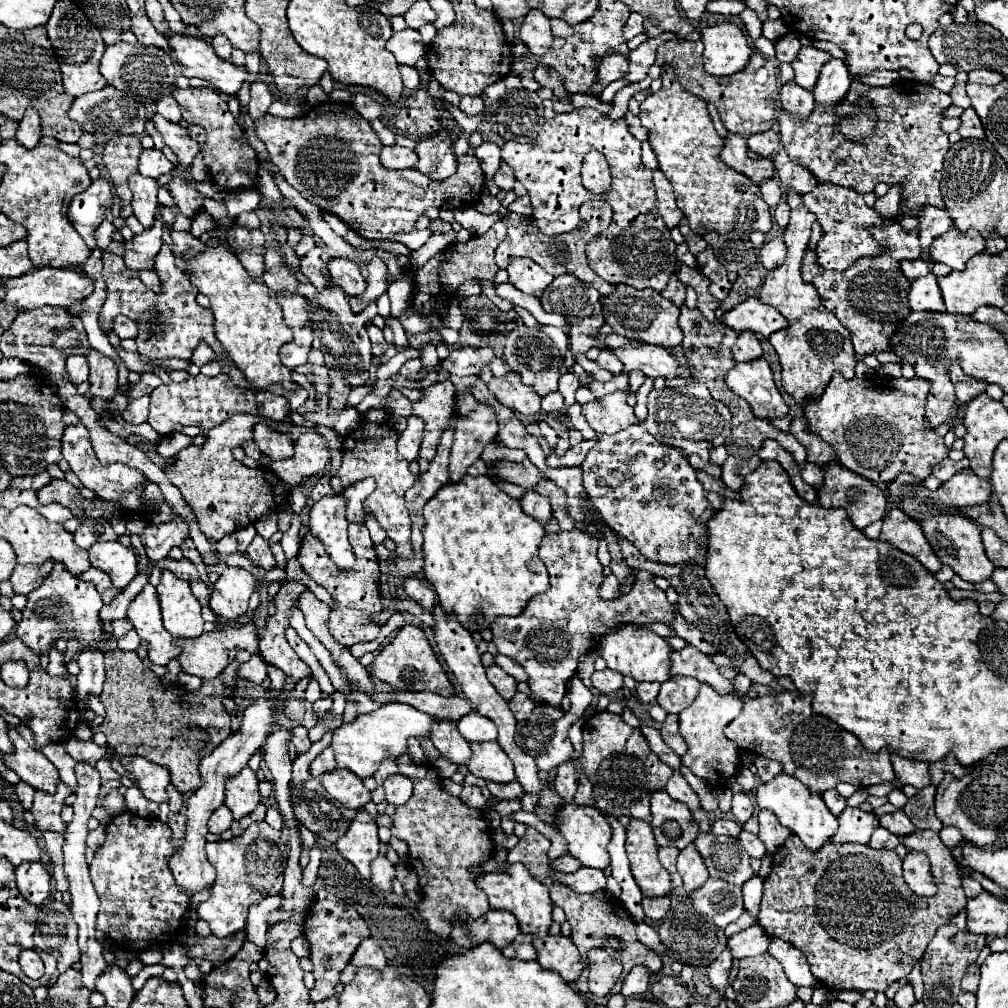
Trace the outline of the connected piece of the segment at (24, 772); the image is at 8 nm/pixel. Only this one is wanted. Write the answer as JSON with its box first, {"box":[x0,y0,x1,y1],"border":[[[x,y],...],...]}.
{"box":[3,727,59,795],"border":[[[9,727],[9,739],[13,743],[13,753],[5,753],[3,763],[15,771],[21,781],[53,795],[59,781],[55,765],[41,751],[33,749],[15,727]]]}

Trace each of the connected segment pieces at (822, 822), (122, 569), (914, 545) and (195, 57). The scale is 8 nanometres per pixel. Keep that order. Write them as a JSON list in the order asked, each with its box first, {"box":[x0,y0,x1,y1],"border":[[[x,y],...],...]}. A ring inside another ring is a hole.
[{"box":[755,773,837,851],"border":[[[781,773],[769,783],[761,783],[755,793],[759,809],[773,811],[781,825],[789,827],[809,851],[819,851],[825,843],[831,841],[831,837],[837,833],[837,817],[827,809],[827,805],[821,801],[821,795],[813,795],[801,781],[795,777]]]},{"box":[89,541,137,589],"border":[[[119,541],[95,543],[89,551],[91,565],[105,571],[111,577],[111,583],[117,589],[123,589],[137,575],[137,557],[135,551],[123,547]]]},{"box":[883,509,941,573],"border":[[[891,509],[889,515],[883,519],[883,539],[889,541],[893,547],[901,549],[915,557],[927,571],[937,573],[941,569],[939,557],[933,553],[931,545],[927,543],[919,521],[909,517],[899,509]]]},{"box":[163,31,249,95],"border":[[[165,31],[163,35],[167,37],[169,49],[173,51],[175,61],[181,65],[181,73],[185,77],[205,79],[219,91],[235,95],[249,75],[245,67],[235,67],[229,61],[219,59],[213,47],[207,45],[201,37],[173,31]]]}]

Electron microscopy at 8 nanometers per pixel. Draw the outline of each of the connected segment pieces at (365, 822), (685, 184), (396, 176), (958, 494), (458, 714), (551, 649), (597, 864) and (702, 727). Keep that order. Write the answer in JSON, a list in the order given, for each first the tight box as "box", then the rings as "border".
[{"box":[335,809,379,879],"border":[[[359,809],[359,813],[353,817],[347,833],[337,839],[335,849],[351,863],[357,867],[357,871],[369,879],[371,869],[369,863],[379,855],[379,837],[377,837],[377,825],[373,817],[365,811]]]},{"box":[639,65,771,235],"border":[[[671,65],[663,67],[661,79],[663,79],[663,87],[657,93],[651,93],[641,103],[639,119],[641,119],[641,125],[645,129],[649,129],[649,145],[657,155],[659,169],[673,185],[673,191],[677,197],[677,207],[689,219],[689,227],[693,229],[693,233],[697,233],[697,235],[705,235],[709,231],[715,231],[719,235],[729,233],[729,231],[743,231],[747,235],[753,231],[767,233],[771,229],[769,207],[761,199],[761,191],[757,185],[751,185],[751,181],[747,181],[747,177],[743,177],[741,173],[735,173],[735,169],[729,169],[719,159],[719,139],[721,137],[717,135],[713,121],[707,113],[707,103],[703,99],[687,93],[679,85],[677,75],[671,69]]]},{"box":[255,101,485,239],"border":[[[329,101],[325,105],[311,107],[305,115],[297,119],[281,119],[281,117],[265,115],[255,121],[255,129],[257,129],[259,139],[265,143],[271,155],[271,161],[277,165],[279,173],[287,179],[287,183],[295,187],[313,205],[337,215],[351,229],[355,229],[355,233],[359,233],[365,239],[387,239],[393,233],[413,231],[415,219],[429,207],[443,207],[443,203],[447,209],[473,207],[481,199],[481,193],[485,187],[485,177],[479,167],[479,161],[473,157],[475,149],[471,149],[471,145],[469,145],[469,153],[457,159],[459,167],[457,167],[455,177],[449,177],[447,181],[431,181],[429,177],[423,177],[423,173],[419,171],[383,169],[379,161],[379,149],[383,149],[379,137],[371,129],[369,121],[365,121],[347,103]]]},{"box":[937,469,991,507],"border":[[[963,469],[937,489],[937,499],[947,507],[965,507],[987,503],[991,493],[989,481],[983,481],[971,469]]]},{"box":[395,691,473,721],"border":[[[395,691],[395,701],[407,703],[407,705],[415,707],[417,711],[433,715],[437,719],[449,719],[449,721],[459,721],[461,717],[465,717],[473,711],[473,705],[465,697],[457,697],[457,695],[441,697],[431,691],[421,691],[421,693]]]},{"box":[491,529,673,705],"border":[[[579,529],[545,533],[539,557],[549,569],[551,589],[535,595],[521,615],[497,617],[491,627],[497,651],[511,657],[527,671],[533,695],[545,705],[561,705],[567,683],[577,673],[577,659],[583,653],[593,651],[611,625],[671,623],[673,617],[673,605],[667,601],[665,591],[653,581],[637,581],[627,595],[621,595],[615,601],[603,601],[599,597],[603,567],[597,559],[597,545],[597,539]]]},{"box":[557,803,611,869],"border":[[[561,803],[559,813],[557,813],[557,829],[567,841],[567,851],[571,857],[579,859],[583,867],[595,867],[595,869],[605,869],[609,867],[609,853],[607,853],[607,843],[611,841],[611,827],[605,821],[603,813],[595,807],[579,807],[575,803]]]},{"box":[679,685,741,789],"border":[[[701,685],[701,691],[693,705],[679,713],[679,733],[689,747],[687,753],[681,757],[681,763],[713,789],[723,789],[739,769],[739,747],[723,737],[725,725],[733,721],[739,713],[741,705],[737,697],[719,697],[719,693],[715,693],[715,689],[711,689],[709,685]]]}]

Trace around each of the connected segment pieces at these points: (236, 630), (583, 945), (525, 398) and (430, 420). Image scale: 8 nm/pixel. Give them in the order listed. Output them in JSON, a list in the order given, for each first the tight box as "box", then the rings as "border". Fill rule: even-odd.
[{"box":[175,621,257,679],"border":[[[249,621],[245,627],[225,627],[225,631],[203,633],[197,639],[175,639],[175,643],[181,647],[177,661],[181,663],[183,673],[197,675],[201,679],[215,679],[235,659],[237,651],[247,649],[249,653],[257,653],[257,623]]]},{"box":[543,877,661,977],"border":[[[549,877],[543,881],[547,887],[549,887],[549,893],[551,893],[551,899],[555,905],[559,905],[565,915],[567,915],[567,921],[571,925],[571,941],[577,945],[583,961],[585,961],[585,955],[589,949],[593,947],[603,947],[603,949],[611,949],[615,951],[615,955],[619,955],[619,959],[623,961],[623,977],[635,967],[635,965],[645,965],[649,969],[649,973],[653,975],[659,975],[661,973],[661,957],[651,953],[651,949],[647,949],[643,943],[639,943],[635,939],[635,921],[631,919],[631,915],[625,911],[623,903],[611,893],[607,891],[597,891],[597,893],[591,893],[591,895],[581,895],[581,893],[575,893],[573,889],[569,889],[567,885],[563,883],[553,883],[549,881]],[[609,937],[617,937],[623,945],[621,949],[613,949],[613,947],[607,947],[605,939]]]},{"box":[487,371,541,415],"border":[[[509,371],[503,377],[493,377],[487,387],[499,399],[499,403],[511,411],[523,415],[535,415],[541,411],[541,397],[529,385],[523,385],[517,373]]]},{"box":[413,381,455,461],"border":[[[451,381],[435,383],[425,389],[425,397],[413,405],[413,415],[425,421],[425,437],[419,449],[419,457],[431,461],[443,431],[455,417],[455,387]]]}]

